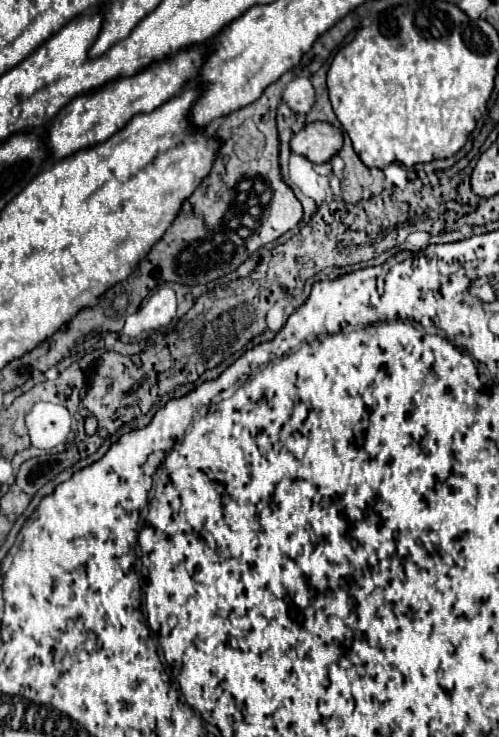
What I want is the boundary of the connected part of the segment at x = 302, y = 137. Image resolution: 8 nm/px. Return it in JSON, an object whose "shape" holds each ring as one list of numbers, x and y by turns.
{"shape":[[312,121,292,135,290,147,294,153,310,159,312,163,326,163,342,149,342,139,342,129,324,121]]}

